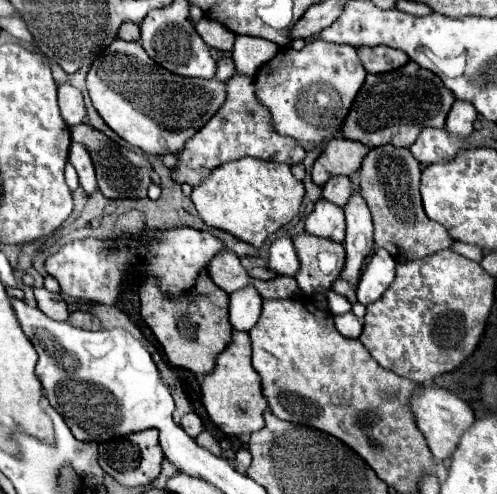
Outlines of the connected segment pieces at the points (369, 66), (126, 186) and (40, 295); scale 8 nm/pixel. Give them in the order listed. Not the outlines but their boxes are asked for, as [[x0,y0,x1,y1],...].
[[358,46,410,74],[70,124,152,200],[34,288,68,320]]

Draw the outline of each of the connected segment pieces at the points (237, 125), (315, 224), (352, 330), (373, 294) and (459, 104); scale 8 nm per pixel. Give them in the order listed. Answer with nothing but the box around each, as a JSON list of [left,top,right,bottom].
[[172,76,306,184],[306,198,346,242],[334,312,362,338],[356,248,396,306],[446,100,478,136]]

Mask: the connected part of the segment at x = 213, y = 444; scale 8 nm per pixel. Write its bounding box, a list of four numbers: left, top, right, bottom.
[196,430,222,456]

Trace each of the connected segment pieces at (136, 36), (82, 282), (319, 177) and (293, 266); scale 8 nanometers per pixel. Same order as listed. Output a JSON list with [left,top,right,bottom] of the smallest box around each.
[[118,24,140,42],[46,228,224,304],[312,138,368,186],[266,236,300,276]]

